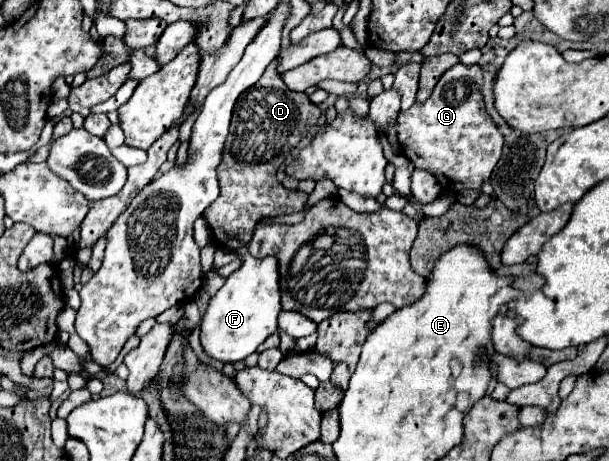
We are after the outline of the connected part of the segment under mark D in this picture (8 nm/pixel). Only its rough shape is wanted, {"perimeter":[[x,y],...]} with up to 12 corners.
{"perimeter":[[278,59],[240,95],[204,219],[238,251],[310,197],[276,173],[322,111]]}

